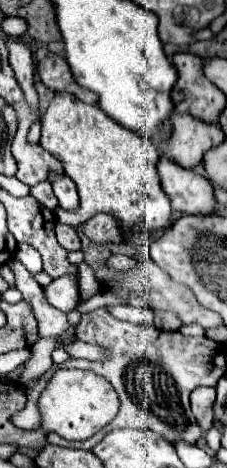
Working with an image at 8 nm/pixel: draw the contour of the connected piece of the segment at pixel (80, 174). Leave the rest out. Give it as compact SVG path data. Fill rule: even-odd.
M58 92L44 118L40 146L58 158L80 194L78 212L56 212L56 220L78 226L92 218L96 212L108 212L122 222L126 242L138 242L146 246L152 240L152 232L170 224L170 200L164 194L156 162L160 154L154 144L138 136L132 130L118 126L98 106L78 102L68 92Z

